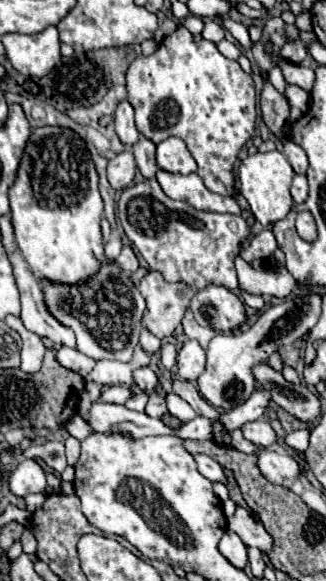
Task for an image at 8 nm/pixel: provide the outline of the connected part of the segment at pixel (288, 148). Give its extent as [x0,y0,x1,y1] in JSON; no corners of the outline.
[283,140,309,174]

